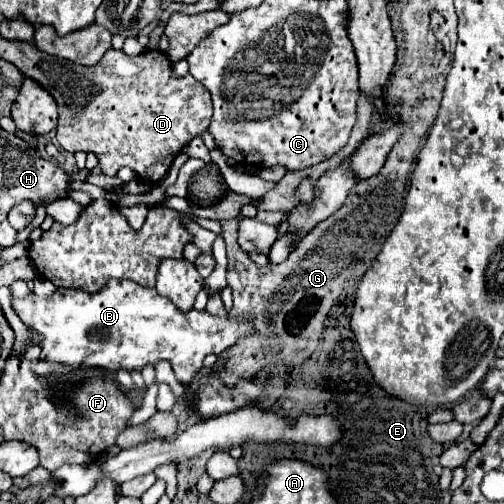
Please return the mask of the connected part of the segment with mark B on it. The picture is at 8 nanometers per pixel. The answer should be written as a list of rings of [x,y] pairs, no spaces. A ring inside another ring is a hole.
[[[113,278],[103,286],[103,290],[95,294],[87,294],[85,290],[75,288],[57,288],[57,292],[49,298],[39,298],[33,292],[29,292],[23,298],[13,296],[11,308],[17,312],[21,322],[33,332],[31,342],[41,348],[39,360],[45,364],[55,366],[37,366],[33,372],[39,378],[55,380],[59,388],[67,388],[69,374],[77,370],[107,370],[107,372],[119,372],[119,370],[143,370],[147,364],[157,364],[159,360],[167,360],[181,384],[189,382],[203,366],[205,356],[209,354],[221,354],[229,346],[233,346],[239,338],[249,336],[253,332],[253,322],[247,318],[219,318],[211,316],[209,312],[181,312],[175,308],[175,304],[169,298],[163,298],[157,294],[155,288],[143,288],[137,282],[131,282],[127,278]]]

